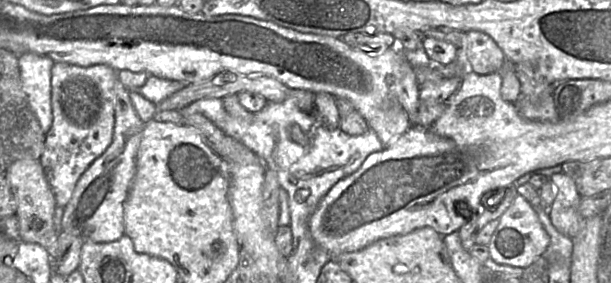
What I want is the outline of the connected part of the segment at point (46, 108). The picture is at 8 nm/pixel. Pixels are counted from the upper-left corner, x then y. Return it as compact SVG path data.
M25 53L18 57L22 89L45 134L53 124L51 72L54 61L47 56Z

